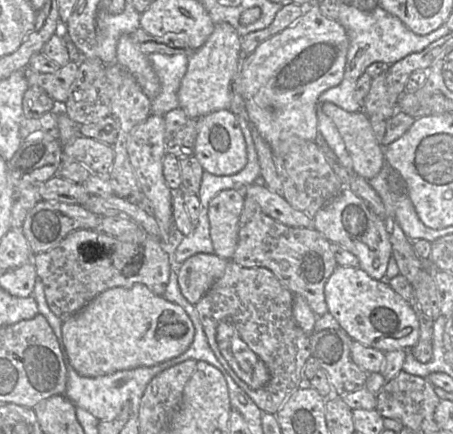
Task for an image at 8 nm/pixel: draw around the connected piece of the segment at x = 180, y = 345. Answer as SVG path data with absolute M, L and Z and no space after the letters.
M143 284L131 288L115 287L100 293L83 309L63 321L61 330L70 363L78 374L85 377L156 366L183 354L195 336L194 325L185 310L163 296L154 294Z

